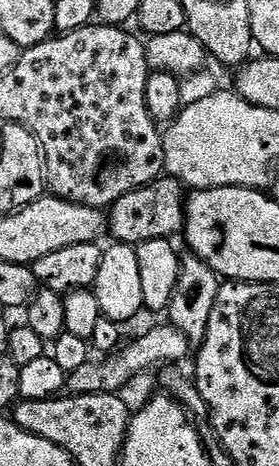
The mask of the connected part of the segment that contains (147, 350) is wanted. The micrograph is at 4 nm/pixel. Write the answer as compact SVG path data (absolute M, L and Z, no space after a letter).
M163 323L163 325L156 326L155 329L148 330L143 337L136 338L130 346L128 345L105 359L91 359L88 363L84 363L84 367L72 371L66 378L66 389L75 397L97 393L121 394L122 388L133 377L138 377L141 373L148 372L149 369L157 370L159 367L178 365L189 353L190 356L192 353L188 339L184 339L184 335L180 335L180 331L176 331L176 327L169 323Z

